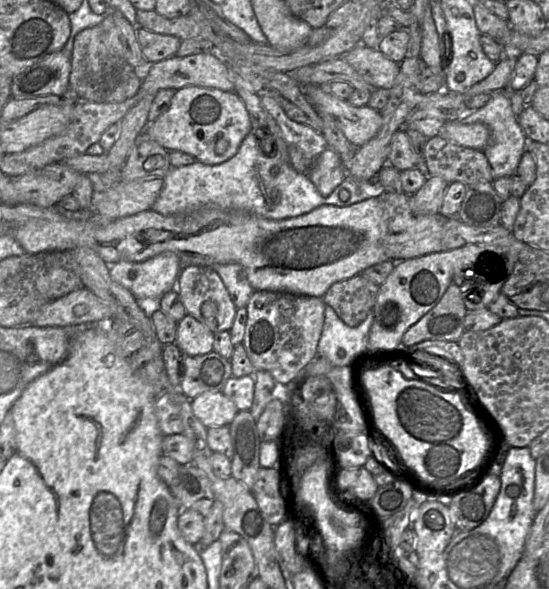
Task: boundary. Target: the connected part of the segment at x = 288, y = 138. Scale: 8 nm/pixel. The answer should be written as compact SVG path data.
M261 97L261 105L276 122L288 146L298 147L304 156L311 159L315 159L328 148L328 143L321 133L290 119L273 98Z

